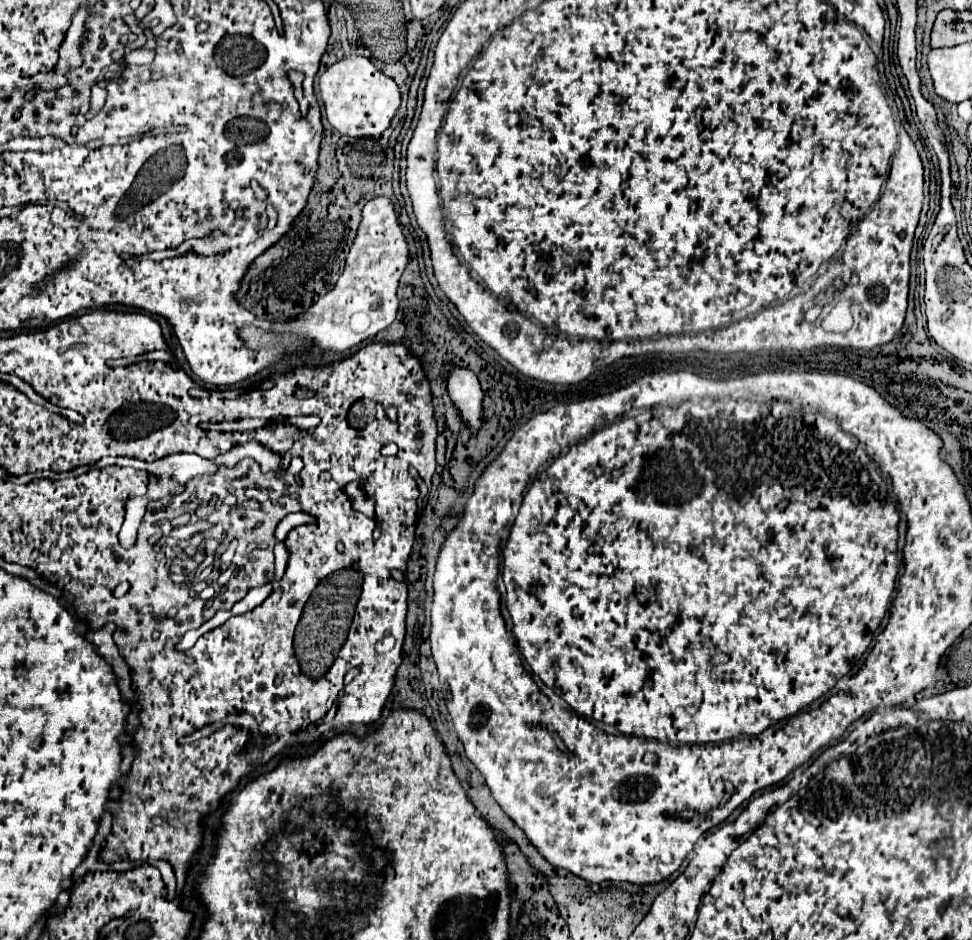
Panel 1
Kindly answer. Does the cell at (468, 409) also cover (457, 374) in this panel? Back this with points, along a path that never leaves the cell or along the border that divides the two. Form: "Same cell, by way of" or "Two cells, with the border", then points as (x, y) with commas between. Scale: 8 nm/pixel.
Same cell, by way of (462, 392)

